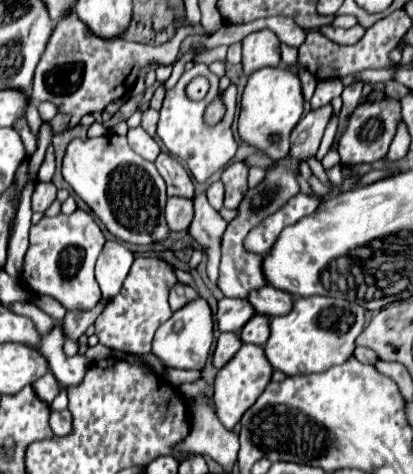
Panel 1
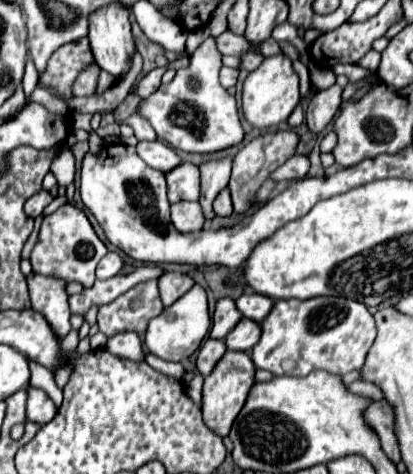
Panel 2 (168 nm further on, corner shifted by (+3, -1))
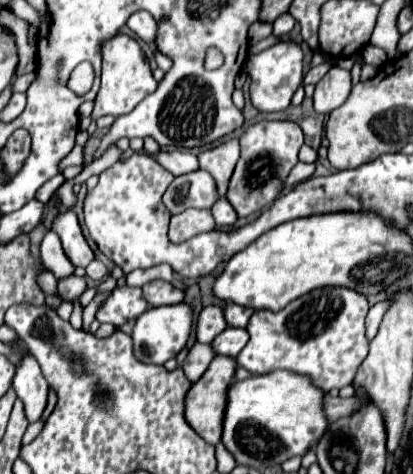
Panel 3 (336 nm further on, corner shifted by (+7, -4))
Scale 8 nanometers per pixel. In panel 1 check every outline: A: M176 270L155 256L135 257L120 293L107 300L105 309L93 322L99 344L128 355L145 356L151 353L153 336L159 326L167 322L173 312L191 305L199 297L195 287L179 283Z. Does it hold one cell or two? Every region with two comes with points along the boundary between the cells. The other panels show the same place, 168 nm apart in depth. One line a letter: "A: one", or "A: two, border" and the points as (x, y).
A: two, border (178, 283), (168, 293), (168, 304), (173, 311)

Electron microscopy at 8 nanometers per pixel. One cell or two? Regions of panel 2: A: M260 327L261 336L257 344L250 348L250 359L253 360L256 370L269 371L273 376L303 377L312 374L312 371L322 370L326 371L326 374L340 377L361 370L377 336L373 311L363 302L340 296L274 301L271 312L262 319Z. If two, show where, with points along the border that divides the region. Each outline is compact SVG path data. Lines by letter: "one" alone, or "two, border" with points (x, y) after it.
A: one

